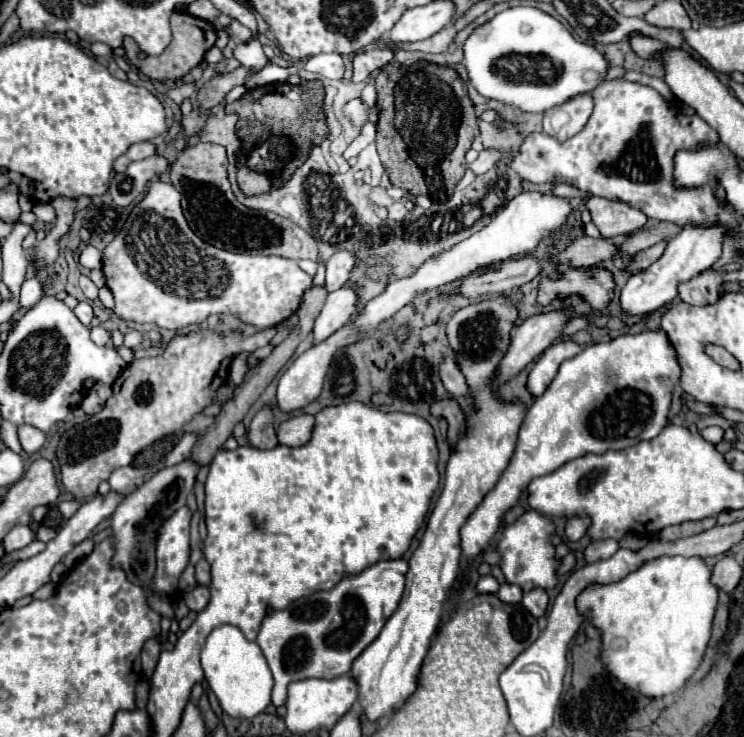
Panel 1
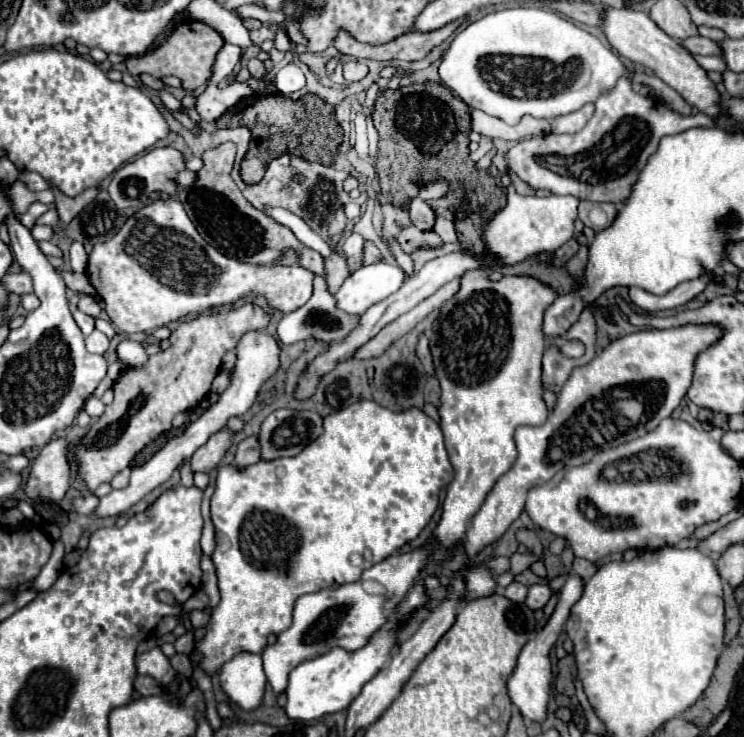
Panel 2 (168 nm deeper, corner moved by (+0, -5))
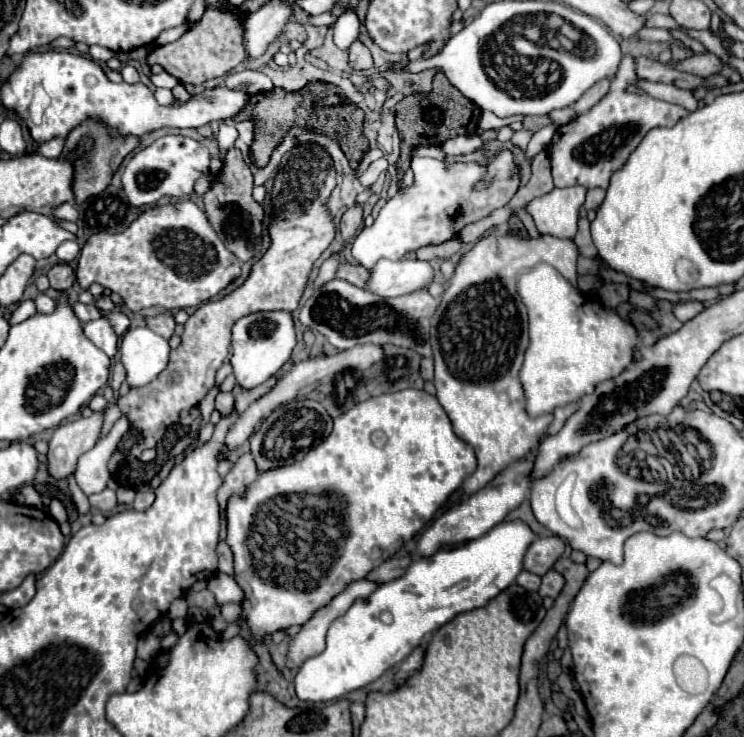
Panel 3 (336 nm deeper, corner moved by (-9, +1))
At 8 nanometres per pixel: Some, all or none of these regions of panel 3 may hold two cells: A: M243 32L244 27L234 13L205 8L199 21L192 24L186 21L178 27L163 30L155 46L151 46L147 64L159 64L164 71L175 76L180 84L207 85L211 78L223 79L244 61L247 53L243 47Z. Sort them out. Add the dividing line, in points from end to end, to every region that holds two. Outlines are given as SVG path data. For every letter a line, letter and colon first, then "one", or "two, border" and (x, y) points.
A: two, border (191, 24), (174, 41), (155, 45)

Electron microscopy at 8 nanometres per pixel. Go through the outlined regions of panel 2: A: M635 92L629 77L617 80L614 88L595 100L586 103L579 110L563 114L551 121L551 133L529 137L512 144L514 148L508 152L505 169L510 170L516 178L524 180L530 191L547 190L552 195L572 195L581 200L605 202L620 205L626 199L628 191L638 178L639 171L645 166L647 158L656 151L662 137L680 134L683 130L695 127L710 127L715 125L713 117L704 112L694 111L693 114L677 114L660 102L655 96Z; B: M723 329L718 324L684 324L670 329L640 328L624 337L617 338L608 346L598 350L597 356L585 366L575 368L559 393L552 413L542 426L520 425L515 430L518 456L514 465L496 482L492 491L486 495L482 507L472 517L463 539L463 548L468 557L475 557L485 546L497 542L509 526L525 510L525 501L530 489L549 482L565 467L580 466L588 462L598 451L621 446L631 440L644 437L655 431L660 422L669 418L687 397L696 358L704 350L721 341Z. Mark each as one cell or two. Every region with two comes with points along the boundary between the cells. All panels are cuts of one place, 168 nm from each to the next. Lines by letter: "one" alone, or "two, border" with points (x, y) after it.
A: two, border (595, 103), (593, 114), (578, 131), (572, 133), (551, 133)
B: one

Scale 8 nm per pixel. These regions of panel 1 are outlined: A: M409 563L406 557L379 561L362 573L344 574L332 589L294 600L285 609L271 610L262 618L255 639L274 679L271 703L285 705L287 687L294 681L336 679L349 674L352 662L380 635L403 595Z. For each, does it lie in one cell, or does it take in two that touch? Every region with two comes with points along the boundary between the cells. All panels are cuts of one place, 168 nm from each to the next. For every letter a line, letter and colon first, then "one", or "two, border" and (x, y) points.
A: one

